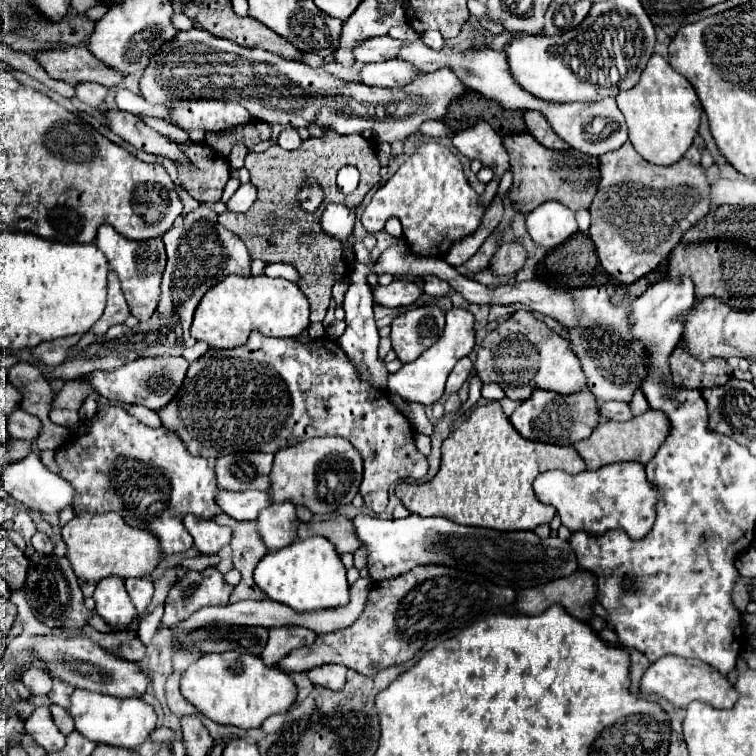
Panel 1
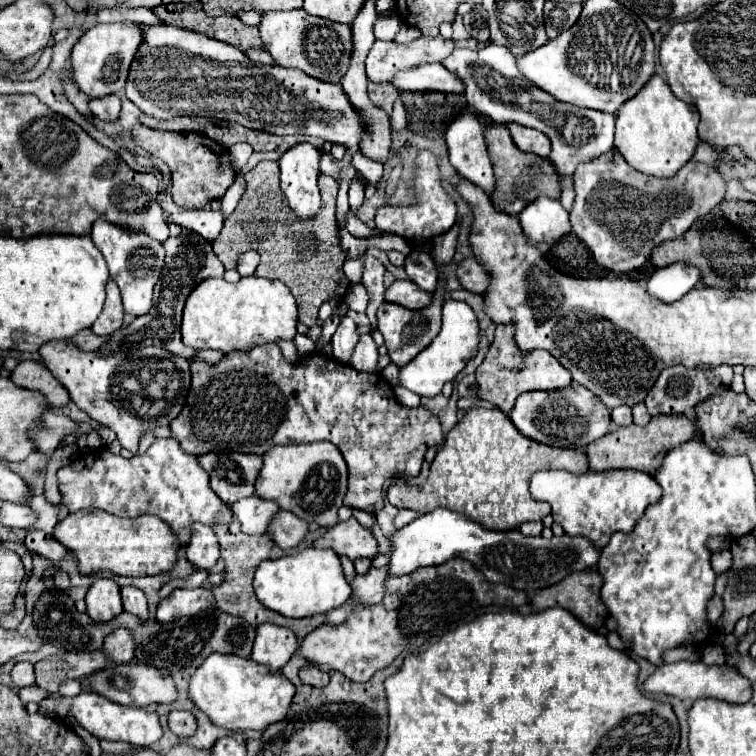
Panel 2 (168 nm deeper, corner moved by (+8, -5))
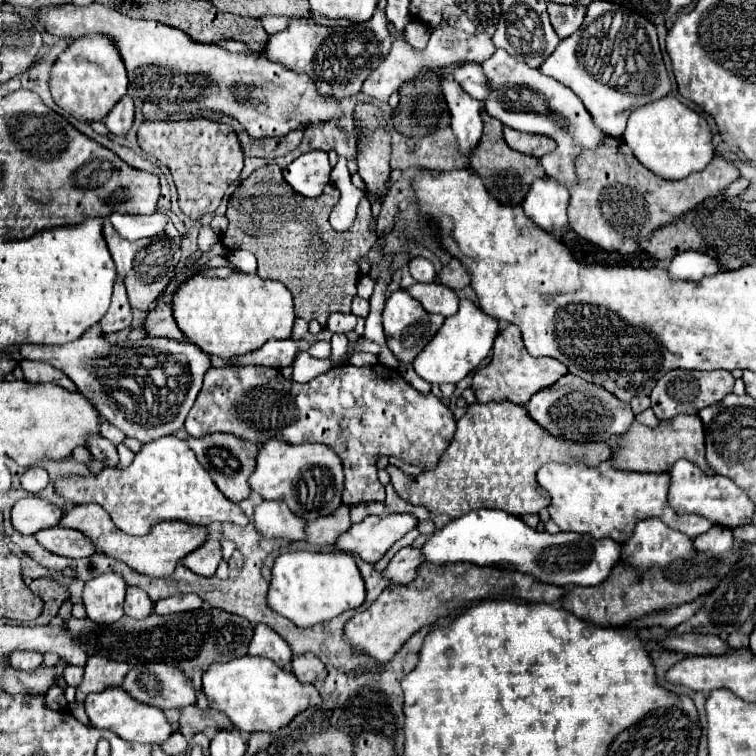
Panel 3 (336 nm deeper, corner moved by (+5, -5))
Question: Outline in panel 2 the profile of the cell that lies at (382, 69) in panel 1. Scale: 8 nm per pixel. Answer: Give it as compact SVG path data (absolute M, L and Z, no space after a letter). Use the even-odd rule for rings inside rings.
M440 63L414 67L396 75L392 83L398 91L448 91L448 93L462 93L464 81L448 69L442 69Z

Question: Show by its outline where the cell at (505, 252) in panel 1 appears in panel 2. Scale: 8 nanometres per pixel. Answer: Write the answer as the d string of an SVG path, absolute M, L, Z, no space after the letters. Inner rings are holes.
M466 257L458 267L456 267L456 277L460 285L470 291L470 293L484 293L486 287L490 285L490 275L474 257Z

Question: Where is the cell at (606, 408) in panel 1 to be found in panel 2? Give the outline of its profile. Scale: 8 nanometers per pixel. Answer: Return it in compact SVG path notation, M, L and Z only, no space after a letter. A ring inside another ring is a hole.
M624 405L612 409L612 423L614 425L630 425L632 423L632 409L624 407Z

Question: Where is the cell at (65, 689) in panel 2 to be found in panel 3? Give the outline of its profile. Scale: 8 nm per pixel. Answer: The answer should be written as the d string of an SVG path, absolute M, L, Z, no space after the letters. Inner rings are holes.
M67 665L67 673L63 673L67 685L71 687L77 687L81 681L83 681L83 667L73 667L73 665Z

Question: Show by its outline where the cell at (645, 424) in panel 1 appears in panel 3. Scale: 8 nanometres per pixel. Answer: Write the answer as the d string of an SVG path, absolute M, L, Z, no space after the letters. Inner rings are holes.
M677 415L673 419L659 421L657 427L645 427L639 421L633 421L631 427L621 435L619 445L611 449L611 465L623 471L649 471L649 473L667 473L671 465L685 457L695 465L715 473L705 461L705 433L699 415Z

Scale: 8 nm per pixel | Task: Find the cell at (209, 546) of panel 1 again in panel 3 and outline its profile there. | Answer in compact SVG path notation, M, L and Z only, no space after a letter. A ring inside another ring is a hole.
M207 537L207 541L201 547L197 547L191 555L187 555L183 559L185 567L189 567L193 573L205 575L205 577L215 575L219 563L221 563L221 545L213 537Z

